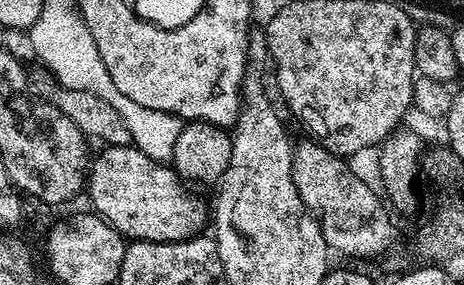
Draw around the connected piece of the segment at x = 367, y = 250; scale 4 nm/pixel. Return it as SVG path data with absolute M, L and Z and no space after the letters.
M307 140L293 148L292 178L304 205L316 216L329 250L354 259L370 259L386 252L398 231L385 200L350 169L349 162L336 157L327 146Z

